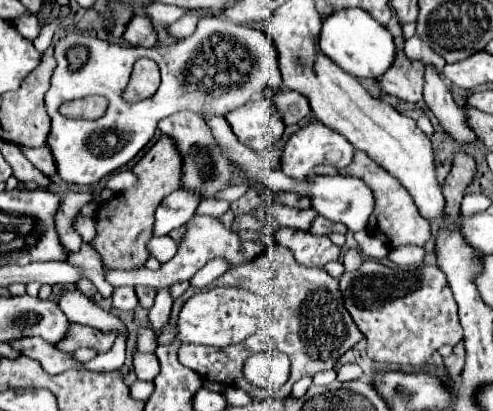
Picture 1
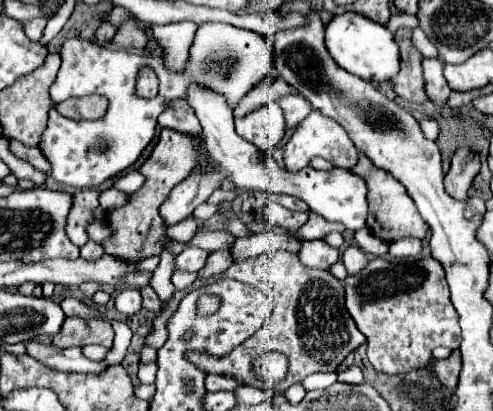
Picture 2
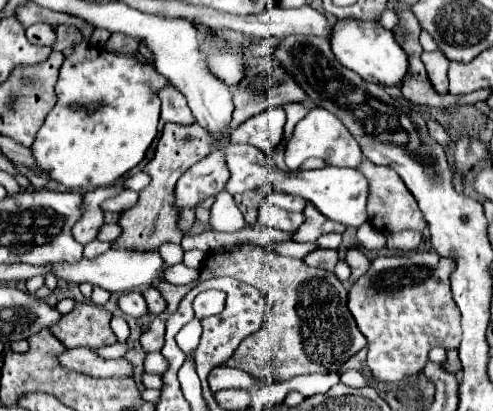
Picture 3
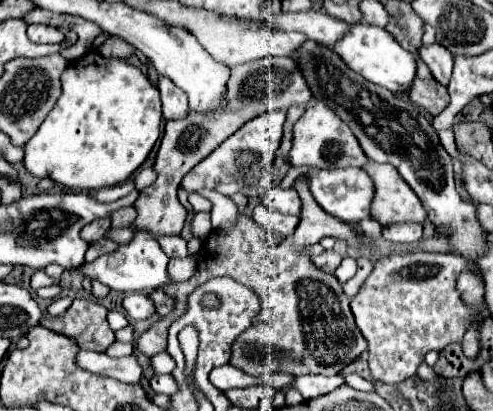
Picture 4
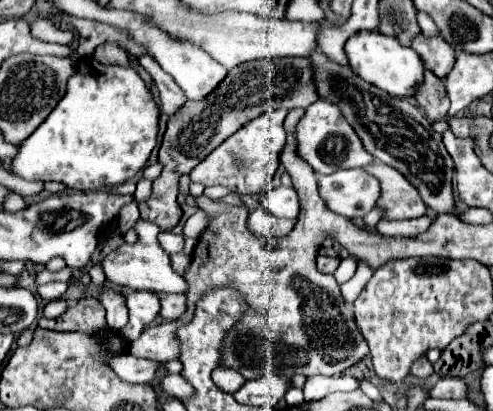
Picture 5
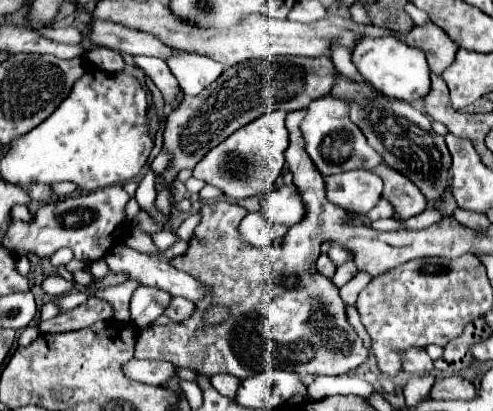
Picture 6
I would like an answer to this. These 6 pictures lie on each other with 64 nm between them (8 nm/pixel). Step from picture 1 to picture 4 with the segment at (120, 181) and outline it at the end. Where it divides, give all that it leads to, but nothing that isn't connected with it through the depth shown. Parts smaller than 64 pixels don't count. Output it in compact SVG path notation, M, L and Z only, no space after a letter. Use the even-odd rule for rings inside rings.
M144 168L144 170L140 170L140 172L134 176L134 182L136 182L136 188L138 188L138 190L148 188L154 180L156 180L156 170L154 170L154 168Z

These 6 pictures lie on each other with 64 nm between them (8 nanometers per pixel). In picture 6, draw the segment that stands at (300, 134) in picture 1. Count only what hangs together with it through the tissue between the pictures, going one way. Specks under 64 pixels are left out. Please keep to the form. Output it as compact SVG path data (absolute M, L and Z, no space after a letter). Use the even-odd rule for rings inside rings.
M332 94L316 98L308 106L308 114L302 120L300 128L306 140L306 152L314 160L322 176L332 176L332 174L340 174L356 168L374 168L382 162L382 156L366 142L366 136L350 120L348 102L342 98L336 98Z

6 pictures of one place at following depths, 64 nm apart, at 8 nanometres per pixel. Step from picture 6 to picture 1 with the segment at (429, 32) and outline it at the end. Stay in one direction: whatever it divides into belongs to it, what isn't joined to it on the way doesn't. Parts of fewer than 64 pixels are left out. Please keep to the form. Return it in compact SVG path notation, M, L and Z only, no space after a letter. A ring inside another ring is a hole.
M426 66L424 72L424 102L436 114L444 130L460 144L472 144L474 132L466 126L462 108L454 102L450 90L442 82L438 70L434 66Z

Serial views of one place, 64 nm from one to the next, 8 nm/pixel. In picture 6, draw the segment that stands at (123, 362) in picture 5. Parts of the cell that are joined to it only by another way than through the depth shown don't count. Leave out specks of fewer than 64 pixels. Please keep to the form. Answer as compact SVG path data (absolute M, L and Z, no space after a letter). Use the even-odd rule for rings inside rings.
M130 360L124 366L124 372L128 372L128 378L144 382L144 384L156 384L164 386L168 380L176 378L176 366L170 362L156 362L156 360Z

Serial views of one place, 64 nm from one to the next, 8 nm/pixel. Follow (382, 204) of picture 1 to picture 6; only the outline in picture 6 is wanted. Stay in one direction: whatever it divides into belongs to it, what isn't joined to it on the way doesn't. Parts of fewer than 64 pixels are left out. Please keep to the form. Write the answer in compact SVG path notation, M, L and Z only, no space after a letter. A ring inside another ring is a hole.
M380 164L372 170L376 170L376 174L384 182L382 196L388 198L396 206L396 212L400 214L402 220L408 220L426 210L428 202L422 196L420 188L414 182L410 182L404 174L396 172L394 168L388 168L386 164Z

